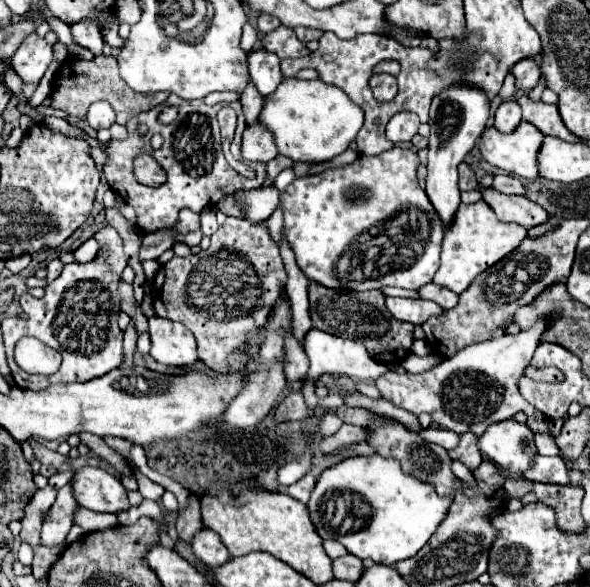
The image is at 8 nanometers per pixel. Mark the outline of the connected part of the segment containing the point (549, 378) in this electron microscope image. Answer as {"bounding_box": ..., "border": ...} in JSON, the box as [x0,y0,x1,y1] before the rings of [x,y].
{"bounding_box":[525,365,561,383],"border":[[[527,365],[525,375],[529,375],[529,379],[537,379],[541,383],[559,383],[561,377],[557,375],[557,369],[537,369],[533,365]]]}

